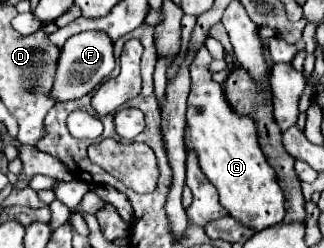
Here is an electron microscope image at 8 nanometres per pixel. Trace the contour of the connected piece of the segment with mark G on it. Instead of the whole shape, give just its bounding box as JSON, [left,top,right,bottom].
[185,45,283,231]

